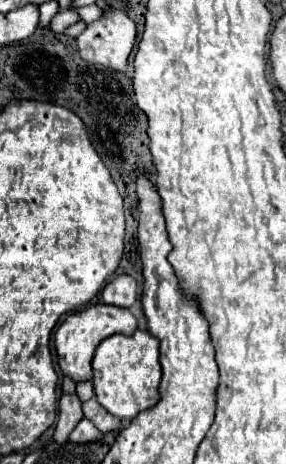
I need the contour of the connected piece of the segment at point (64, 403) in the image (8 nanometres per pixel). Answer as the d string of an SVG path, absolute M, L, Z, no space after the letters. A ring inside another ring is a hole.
M61 395L59 399L59 421L53 433L53 441L57 445L67 443L69 433L73 431L73 427L83 419L83 411L81 411L81 401L77 395Z

